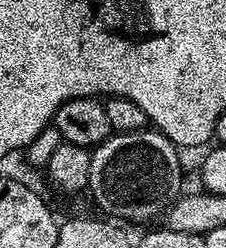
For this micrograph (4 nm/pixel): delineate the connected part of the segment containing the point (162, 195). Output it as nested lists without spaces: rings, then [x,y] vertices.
[[[156,128],[114,133],[100,146],[92,147],[88,197],[93,197],[102,215],[122,223],[160,219],[182,189],[177,154],[178,147]]]

